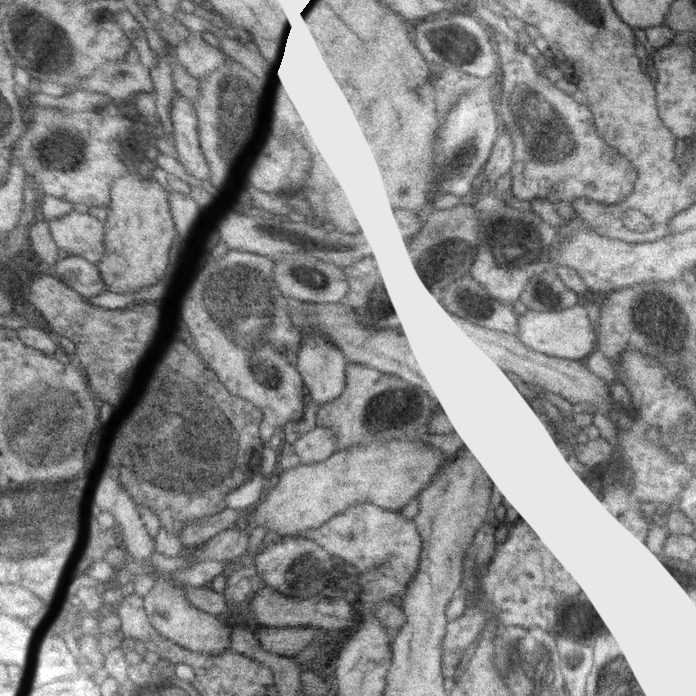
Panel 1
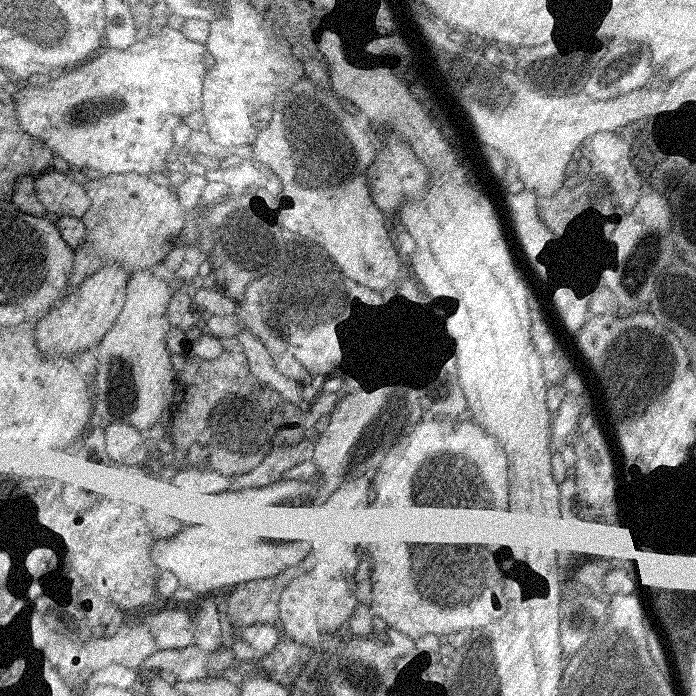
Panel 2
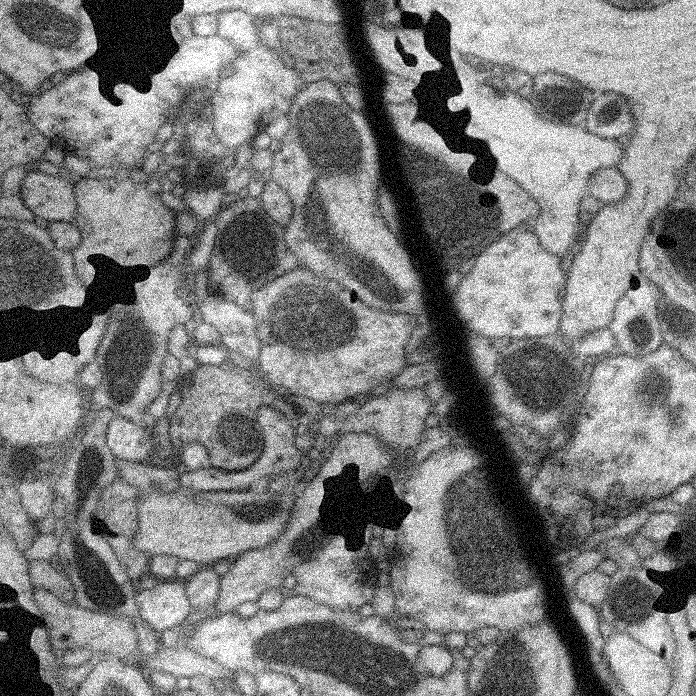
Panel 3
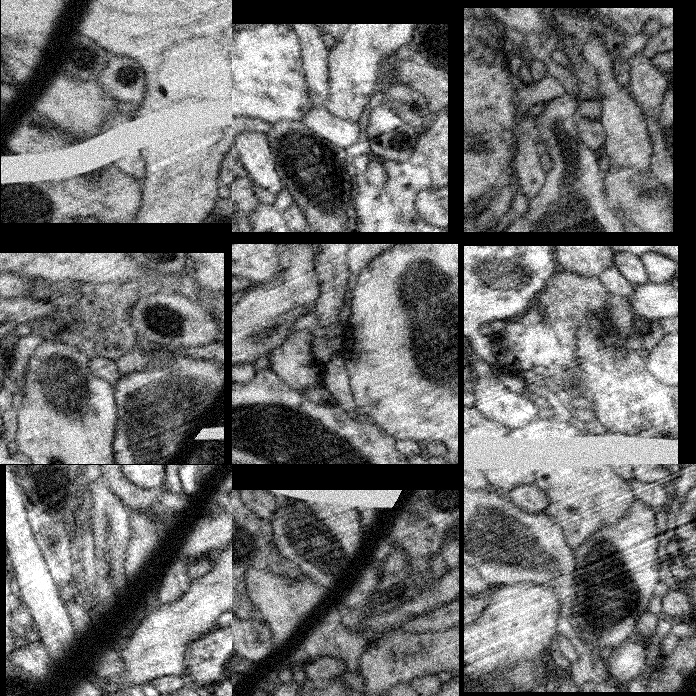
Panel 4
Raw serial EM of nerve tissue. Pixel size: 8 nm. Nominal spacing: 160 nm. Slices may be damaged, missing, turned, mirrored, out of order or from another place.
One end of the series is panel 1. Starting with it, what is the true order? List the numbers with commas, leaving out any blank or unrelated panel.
1, 2, 3, 4

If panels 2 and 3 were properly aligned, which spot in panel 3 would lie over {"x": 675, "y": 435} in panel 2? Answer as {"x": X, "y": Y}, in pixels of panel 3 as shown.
{"x": 678, "y": 457}

